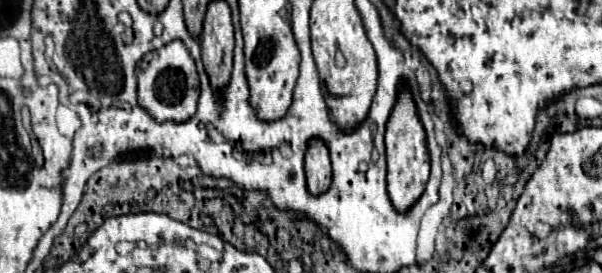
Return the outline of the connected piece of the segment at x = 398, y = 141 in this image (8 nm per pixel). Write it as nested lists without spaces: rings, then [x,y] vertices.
[[[401,90],[399,94],[393,114],[387,122],[385,146],[387,146],[387,192],[395,210],[407,212],[421,198],[425,184],[429,180],[429,152],[425,142],[425,130],[419,122],[417,108],[409,90]]]

